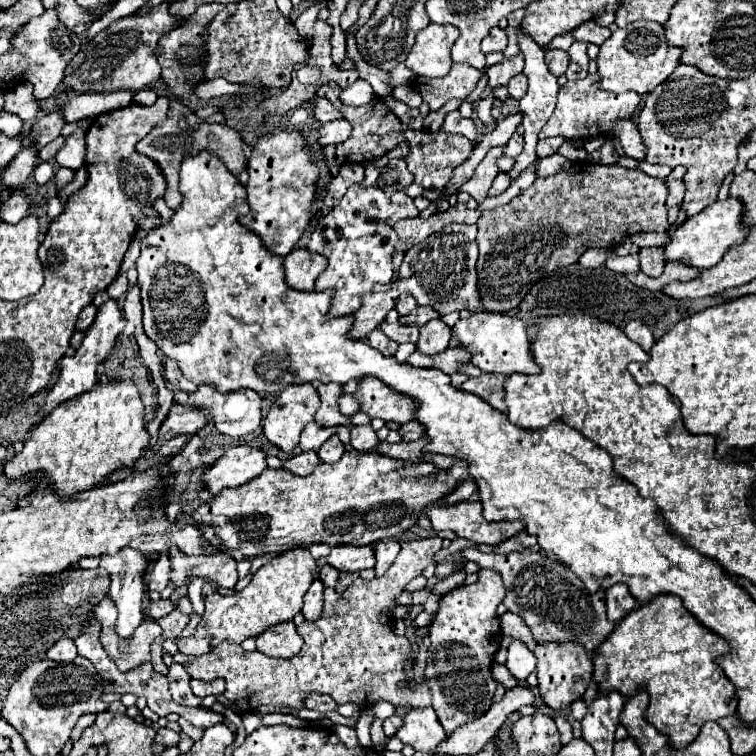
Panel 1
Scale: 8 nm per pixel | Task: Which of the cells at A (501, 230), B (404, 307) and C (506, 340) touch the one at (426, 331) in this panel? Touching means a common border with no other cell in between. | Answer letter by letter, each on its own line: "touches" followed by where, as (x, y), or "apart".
A: apart
B: apart
C: touches (450, 337)

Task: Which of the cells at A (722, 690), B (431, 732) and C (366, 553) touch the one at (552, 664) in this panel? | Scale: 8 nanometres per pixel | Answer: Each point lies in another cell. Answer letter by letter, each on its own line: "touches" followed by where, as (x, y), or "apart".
A: touches (592, 665)
B: apart
C: apart

